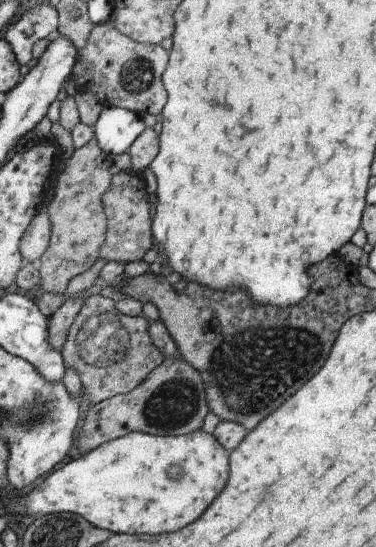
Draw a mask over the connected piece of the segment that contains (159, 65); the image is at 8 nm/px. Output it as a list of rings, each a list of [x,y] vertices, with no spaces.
[[[111,20],[91,24],[84,46],[77,50],[71,76],[77,89],[92,92],[102,106],[122,107],[136,114],[160,114],[166,94],[160,74],[166,68],[166,50],[157,44],[139,43],[118,32]]]

